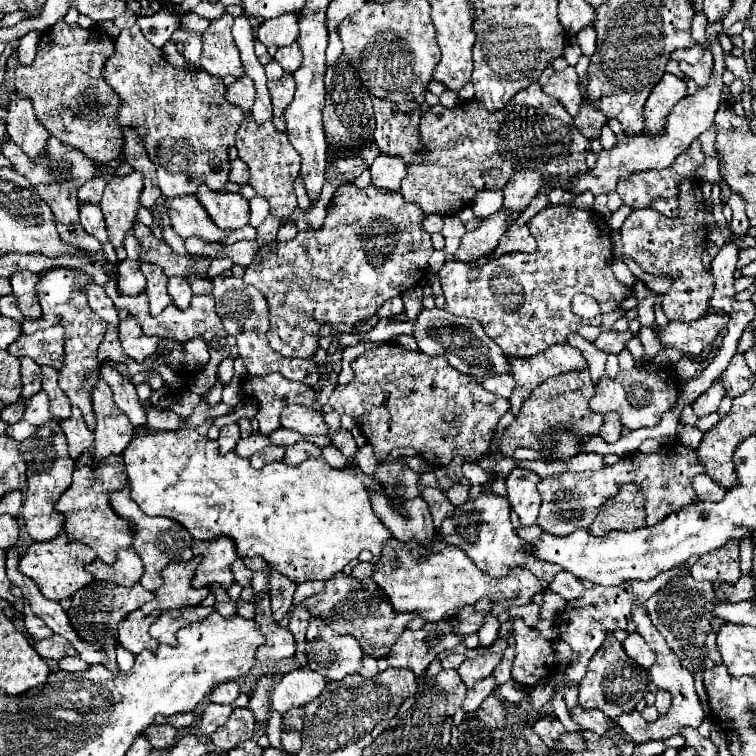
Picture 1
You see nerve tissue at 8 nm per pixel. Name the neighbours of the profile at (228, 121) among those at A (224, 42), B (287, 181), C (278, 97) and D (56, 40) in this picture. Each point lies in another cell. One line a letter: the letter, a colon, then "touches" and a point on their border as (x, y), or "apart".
A: touches (211, 74)
B: touches (237, 130)
C: apart
D: touches (111, 87)

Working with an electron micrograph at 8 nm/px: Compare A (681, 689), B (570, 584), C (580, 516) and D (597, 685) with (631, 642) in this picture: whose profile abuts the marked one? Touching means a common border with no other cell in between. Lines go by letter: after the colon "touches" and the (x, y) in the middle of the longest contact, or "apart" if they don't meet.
A: touches (649, 648)
B: apart
C: apart
D: touches (633, 659)

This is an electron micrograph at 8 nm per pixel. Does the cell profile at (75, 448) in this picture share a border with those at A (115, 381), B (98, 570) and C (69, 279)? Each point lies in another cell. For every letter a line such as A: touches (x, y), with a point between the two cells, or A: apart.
A: apart
B: apart
C: touches (83, 417)

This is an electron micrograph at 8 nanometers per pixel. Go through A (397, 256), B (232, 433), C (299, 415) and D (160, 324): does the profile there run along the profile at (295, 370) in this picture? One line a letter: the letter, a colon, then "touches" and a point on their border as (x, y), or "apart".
A: touches (269, 324)
B: apart
C: apart
D: touches (218, 314)

